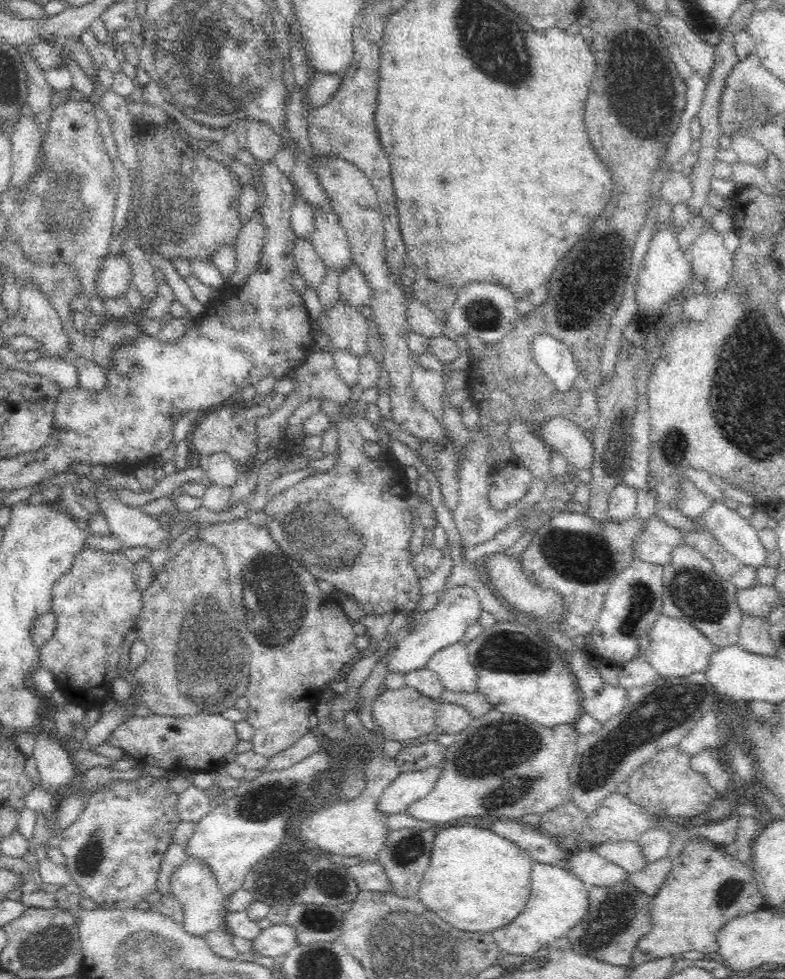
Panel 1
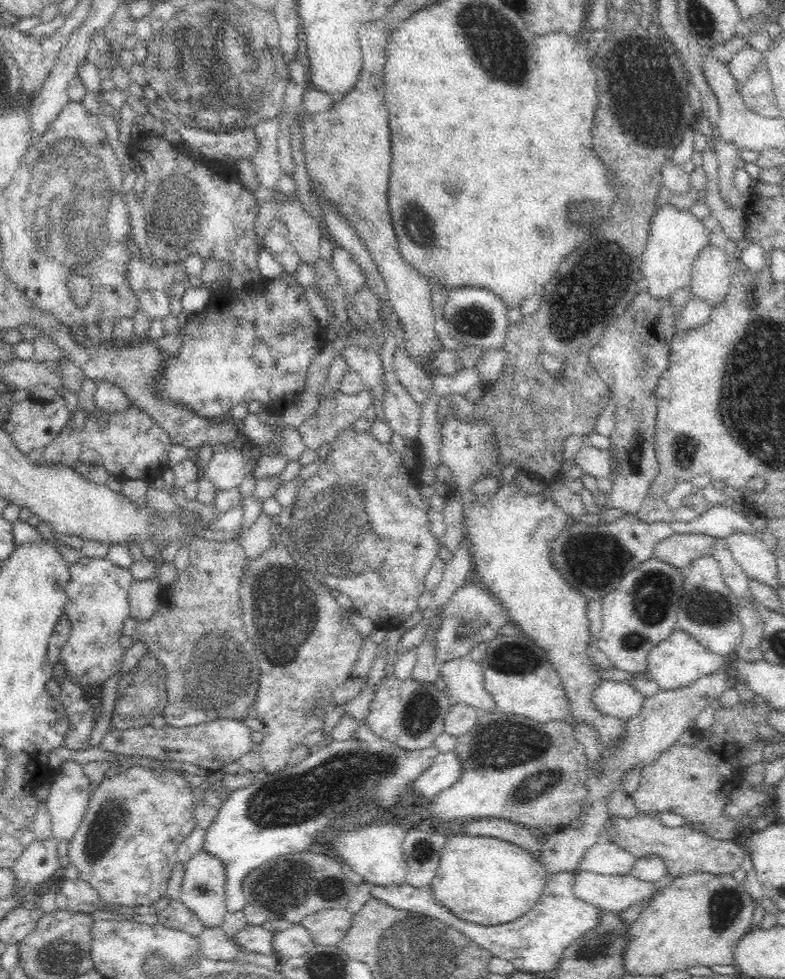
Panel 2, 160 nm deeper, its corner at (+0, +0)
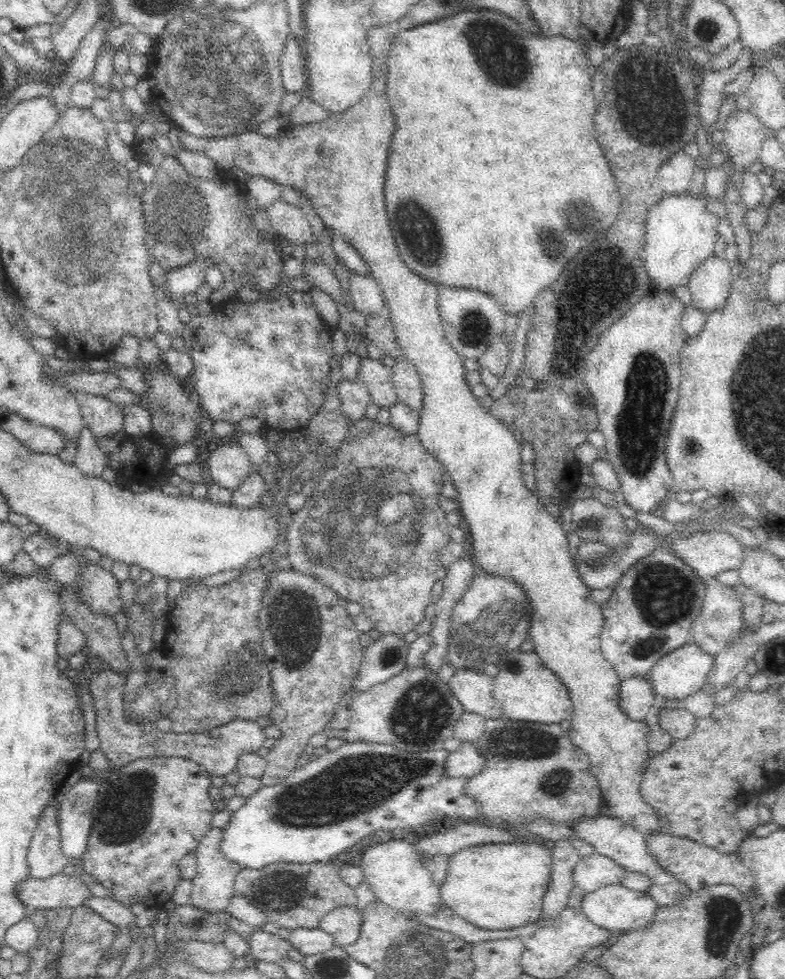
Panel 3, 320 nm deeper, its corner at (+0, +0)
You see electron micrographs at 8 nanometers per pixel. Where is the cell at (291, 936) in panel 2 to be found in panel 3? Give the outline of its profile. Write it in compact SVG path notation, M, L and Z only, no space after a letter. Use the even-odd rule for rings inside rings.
M320 928L293 930L288 941L306 957L319 955L336 947L342 947L339 946L331 934Z

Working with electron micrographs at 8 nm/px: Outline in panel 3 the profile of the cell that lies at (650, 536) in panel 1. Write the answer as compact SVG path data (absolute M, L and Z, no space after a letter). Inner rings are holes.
M721 530L696 533L666 547L682 557L700 577L739 571L746 560L744 544Z

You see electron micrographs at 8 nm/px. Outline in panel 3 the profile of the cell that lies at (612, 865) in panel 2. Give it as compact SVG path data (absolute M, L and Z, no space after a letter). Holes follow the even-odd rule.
M593 853L588 857L581 857L573 870L574 886L585 896L598 892L599 888L608 885L620 885L624 876L624 869L614 863L614 860Z

